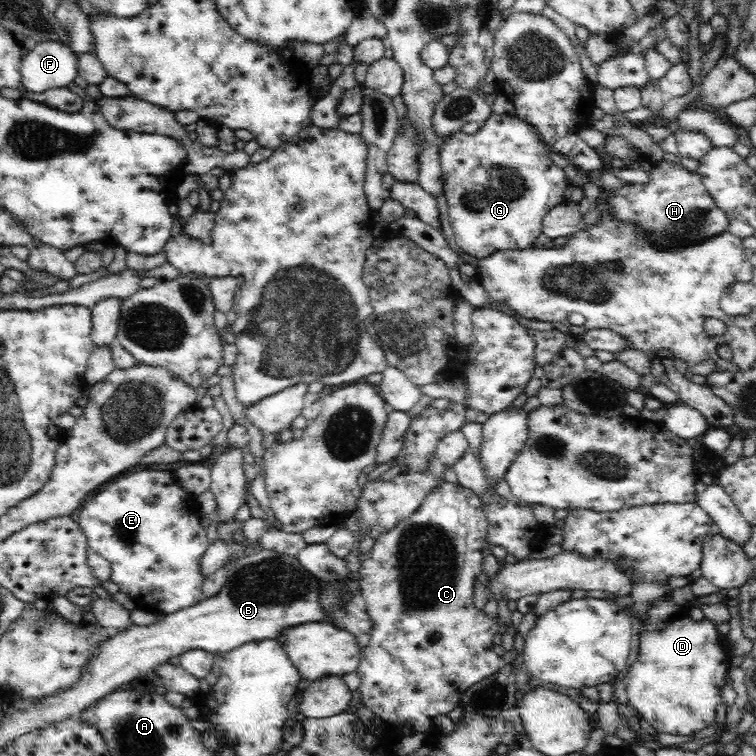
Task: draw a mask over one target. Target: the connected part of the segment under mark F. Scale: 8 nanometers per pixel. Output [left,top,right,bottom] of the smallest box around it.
[22,42,77,92]

